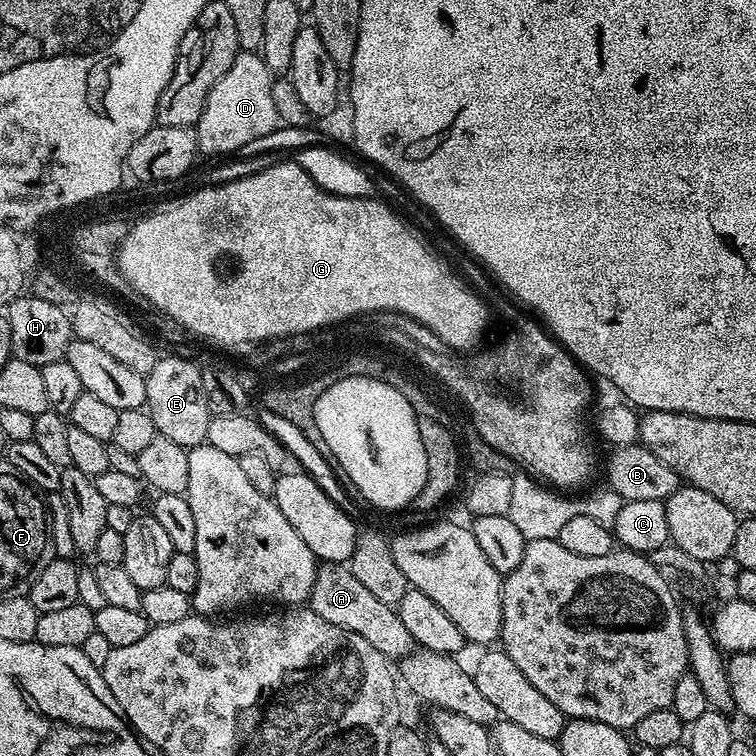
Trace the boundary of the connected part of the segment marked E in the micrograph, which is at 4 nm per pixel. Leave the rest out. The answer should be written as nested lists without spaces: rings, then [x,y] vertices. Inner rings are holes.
[[[161,355],[154,370],[144,377],[146,382],[146,407],[154,418],[157,433],[183,448],[197,448],[208,439],[212,412],[206,406],[206,393],[202,391],[202,373],[195,359],[184,356]]]

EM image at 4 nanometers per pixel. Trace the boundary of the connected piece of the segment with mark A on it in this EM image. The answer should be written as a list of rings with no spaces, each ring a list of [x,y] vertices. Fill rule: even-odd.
[[[321,563],[316,570],[310,607],[318,618],[326,618],[326,622],[334,622],[334,626],[342,626],[351,632],[362,634],[374,650],[387,656],[389,661],[396,662],[413,651],[414,645],[410,638],[410,630],[402,626],[399,611],[386,602],[378,602],[358,578],[354,578],[351,567],[344,564]]]

